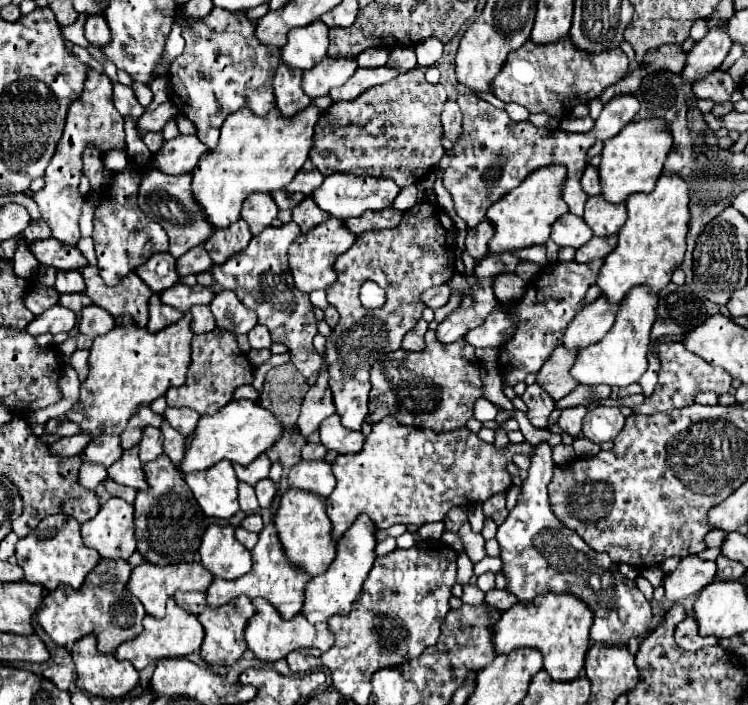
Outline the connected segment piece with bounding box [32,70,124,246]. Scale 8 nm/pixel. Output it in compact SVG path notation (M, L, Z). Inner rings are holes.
M96 70L88 72L86 86L80 98L70 104L68 118L66 118L66 130L58 142L58 150L54 158L50 160L50 166L44 172L44 182L46 182L44 188L40 188L38 192L32 192L32 198L38 204L42 218L52 228L52 236L70 246L76 246L80 240L78 216L80 216L84 198L78 192L78 182L82 176L82 152L88 142L96 144L100 152L106 152L110 148L124 148L122 116L112 104L112 82L104 72L96 72Z

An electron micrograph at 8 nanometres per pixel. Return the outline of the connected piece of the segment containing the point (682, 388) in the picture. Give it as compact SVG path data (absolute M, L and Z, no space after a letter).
M676 340L660 344L660 364L662 366L658 372L658 384L654 388L654 404L644 402L640 406L634 406L632 408L634 414L656 414L656 412L668 412L674 408L684 408L684 406L694 402L694 396L698 392L714 390L718 394L726 394L732 386L732 378L730 378L730 374L726 374L726 370L710 366L708 362L698 358L696 354L688 352L684 348L684 344L676 342Z

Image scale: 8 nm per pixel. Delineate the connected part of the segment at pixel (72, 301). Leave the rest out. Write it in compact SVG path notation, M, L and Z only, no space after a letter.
M80 292L80 294L62 294L60 296L60 304L70 308L70 310L74 310L74 312L80 312L82 308L92 304L92 298L86 296L84 292Z

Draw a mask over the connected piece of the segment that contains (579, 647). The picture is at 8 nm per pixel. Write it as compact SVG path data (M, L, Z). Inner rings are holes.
M544 594L534 598L534 602L518 602L510 610L502 612L502 618L494 626L494 642L496 654L508 654L520 646L538 648L544 656L544 670L558 682L574 680L582 674L586 650L590 648L590 622L594 622L594 614L590 614L590 606L582 602L582 598L574 598L574 594Z

